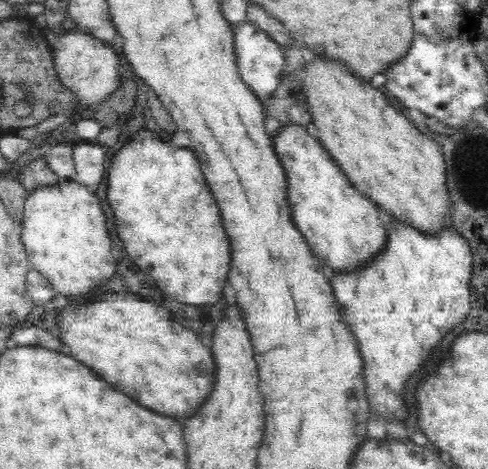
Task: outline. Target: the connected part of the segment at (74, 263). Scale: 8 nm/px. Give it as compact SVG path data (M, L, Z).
M76 180L39 185L27 192L20 227L30 267L49 281L54 292L83 295L96 290L114 273L116 259L110 251L100 201L88 186Z

